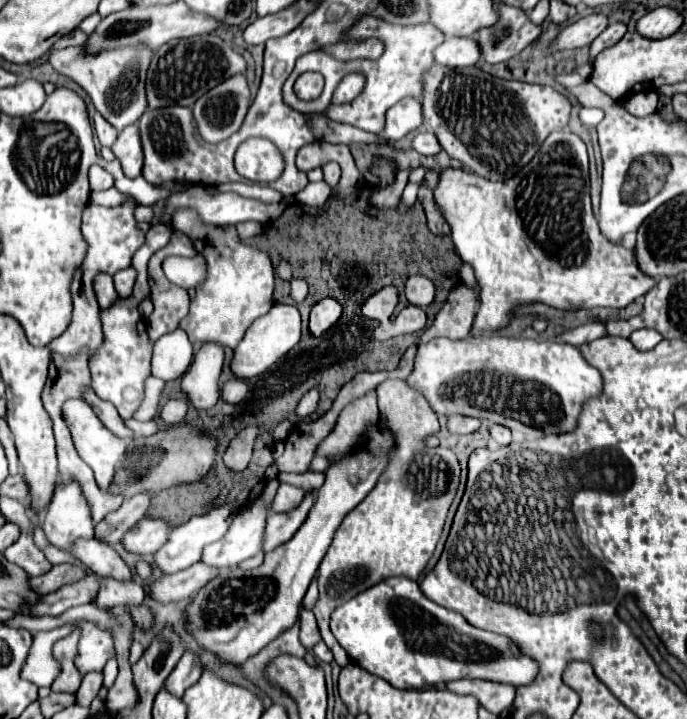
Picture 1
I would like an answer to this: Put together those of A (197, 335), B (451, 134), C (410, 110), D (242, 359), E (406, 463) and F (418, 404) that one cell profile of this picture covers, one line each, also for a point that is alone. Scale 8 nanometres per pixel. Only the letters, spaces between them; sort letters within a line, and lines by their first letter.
A
B
C
D
E F

